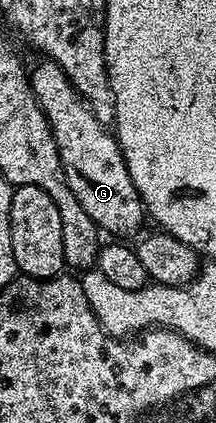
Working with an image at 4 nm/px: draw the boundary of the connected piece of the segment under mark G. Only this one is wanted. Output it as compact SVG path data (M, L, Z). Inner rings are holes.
M44 58L39 62L41 64L30 72L31 88L52 130L71 193L103 233L114 234L116 238L137 235L143 229L144 220L146 222L146 213L137 187L130 179L130 170L126 170L115 135L104 129L100 121L103 119L89 108L66 73L53 60Z

